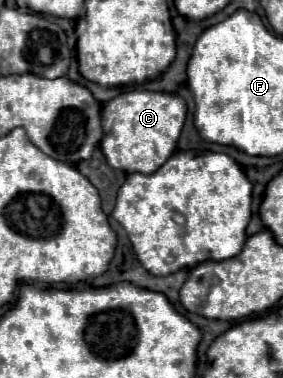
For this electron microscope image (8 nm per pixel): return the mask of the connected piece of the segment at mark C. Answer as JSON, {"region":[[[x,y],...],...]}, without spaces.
{"region":[[[133,89],[104,103],[104,109],[102,109],[104,137],[102,137],[100,147],[102,147],[102,153],[108,161],[108,165],[112,165],[114,169],[122,169],[126,173],[136,173],[136,171],[138,173],[154,173],[176,151],[176,141],[180,137],[184,119],[186,119],[186,103],[182,97],[172,95],[172,93]]]}

